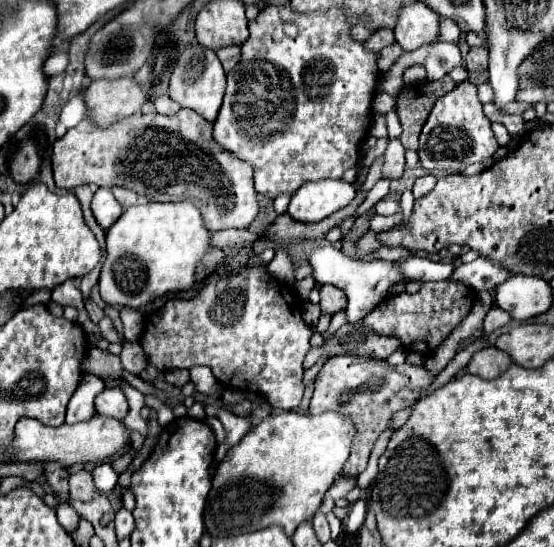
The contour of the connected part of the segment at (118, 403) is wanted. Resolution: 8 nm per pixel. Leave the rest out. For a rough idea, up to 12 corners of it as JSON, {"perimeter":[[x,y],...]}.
{"perimeter":[[104,388],[96,400],[100,416],[122,420],[128,400],[120,388]]}

